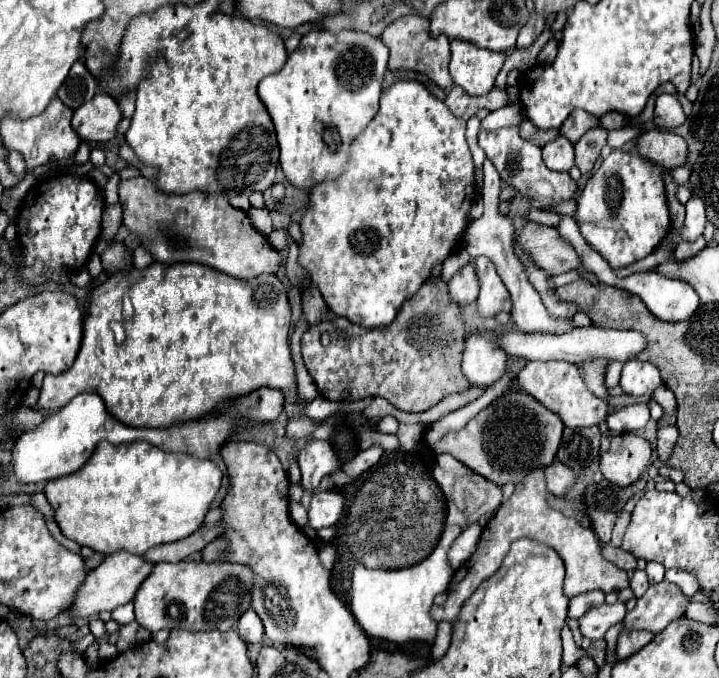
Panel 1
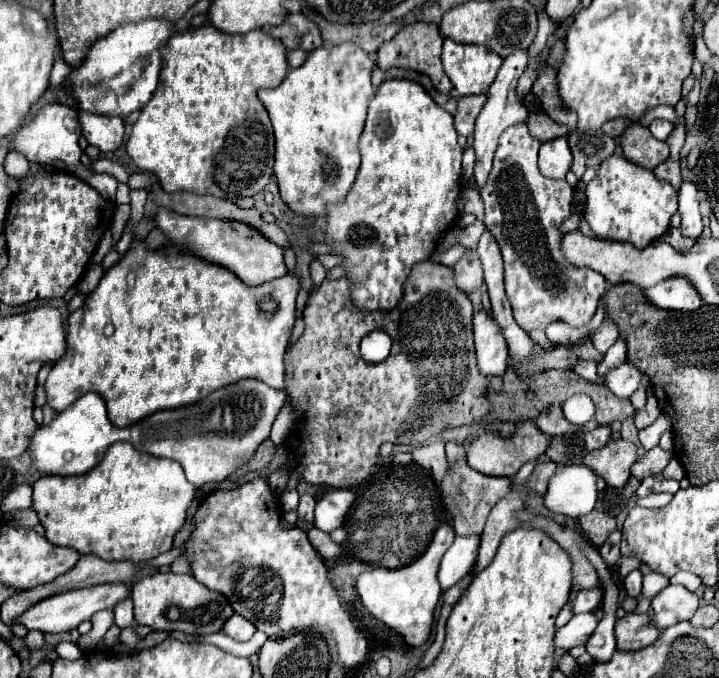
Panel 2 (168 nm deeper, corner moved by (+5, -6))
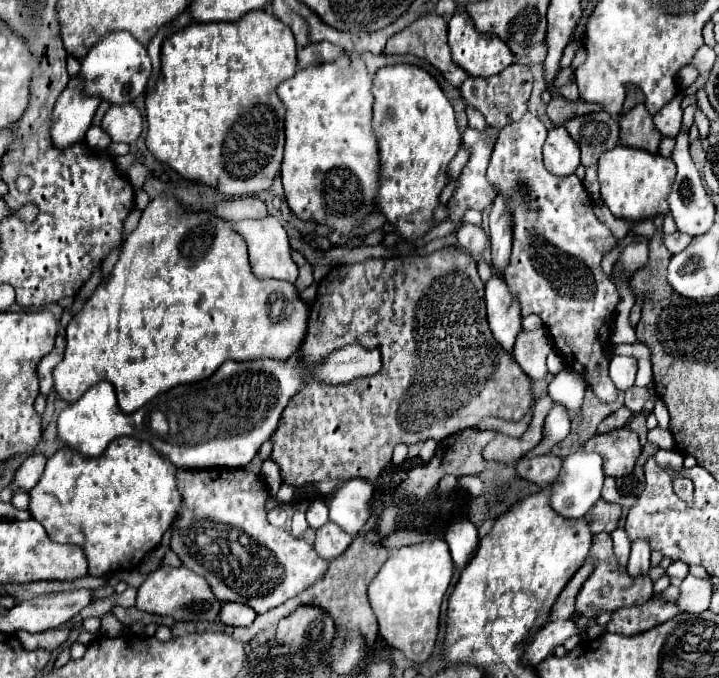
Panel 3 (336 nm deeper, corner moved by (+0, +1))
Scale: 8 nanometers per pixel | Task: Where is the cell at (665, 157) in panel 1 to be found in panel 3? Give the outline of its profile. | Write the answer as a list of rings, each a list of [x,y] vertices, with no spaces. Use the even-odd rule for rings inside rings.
[[[644,104],[634,106],[628,114],[620,118],[620,142],[630,148],[640,148],[656,154],[662,134],[656,130],[652,116]]]

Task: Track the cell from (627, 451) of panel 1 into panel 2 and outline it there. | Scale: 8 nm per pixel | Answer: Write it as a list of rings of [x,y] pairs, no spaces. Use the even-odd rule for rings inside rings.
[[[611,439],[605,447],[585,455],[583,463],[595,469],[611,487],[623,487],[629,479],[629,467],[637,461],[637,447],[625,439]]]

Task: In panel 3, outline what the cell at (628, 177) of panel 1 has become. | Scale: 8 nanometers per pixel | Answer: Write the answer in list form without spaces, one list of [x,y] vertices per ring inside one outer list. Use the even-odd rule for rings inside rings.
[[[618,144],[616,148],[604,152],[598,160],[598,180],[600,196],[608,210],[622,220],[646,220],[656,218],[656,214],[668,214],[666,198],[670,196],[670,186],[676,178],[676,166],[672,160],[660,154],[650,154],[646,150],[626,148]]]

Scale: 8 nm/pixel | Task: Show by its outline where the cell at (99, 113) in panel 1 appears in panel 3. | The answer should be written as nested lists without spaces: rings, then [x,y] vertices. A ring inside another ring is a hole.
[[[110,106],[102,118],[102,130],[112,138],[112,142],[134,142],[142,132],[142,116],[132,106]]]

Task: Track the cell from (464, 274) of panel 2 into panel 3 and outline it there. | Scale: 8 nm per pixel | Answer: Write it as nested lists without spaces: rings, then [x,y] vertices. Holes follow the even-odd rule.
[[[460,224],[460,228],[456,230],[458,234],[458,244],[462,246],[462,250],[480,260],[484,250],[488,248],[488,236],[486,232],[482,230],[482,226],[472,226],[472,224]]]

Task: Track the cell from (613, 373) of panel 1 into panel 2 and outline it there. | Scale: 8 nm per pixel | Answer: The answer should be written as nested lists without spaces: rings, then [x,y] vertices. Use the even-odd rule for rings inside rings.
[[[619,337],[615,341],[615,345],[605,353],[603,363],[597,365],[597,375],[603,377],[611,367],[617,367],[617,365],[621,365],[625,361],[627,361],[627,343],[625,343],[623,337]]]

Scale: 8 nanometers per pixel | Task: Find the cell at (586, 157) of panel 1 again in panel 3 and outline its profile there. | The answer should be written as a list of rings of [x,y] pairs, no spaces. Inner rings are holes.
[[[592,112],[576,116],[564,124],[582,152],[582,166],[598,162],[600,154],[618,144],[618,120],[608,112]]]

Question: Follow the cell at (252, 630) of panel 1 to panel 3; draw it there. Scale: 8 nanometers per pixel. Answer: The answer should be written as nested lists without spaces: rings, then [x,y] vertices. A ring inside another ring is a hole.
[[[226,602],[220,610],[220,622],[226,626],[250,626],[256,618],[256,612],[250,606],[238,602]]]

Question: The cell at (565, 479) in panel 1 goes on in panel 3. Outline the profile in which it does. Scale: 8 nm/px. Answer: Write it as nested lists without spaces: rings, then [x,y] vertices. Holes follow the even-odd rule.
[[[544,454],[544,456],[534,456],[534,458],[522,458],[522,462],[516,464],[516,470],[522,478],[540,484],[540,486],[550,486],[554,478],[558,476],[562,466],[562,458],[554,454]]]

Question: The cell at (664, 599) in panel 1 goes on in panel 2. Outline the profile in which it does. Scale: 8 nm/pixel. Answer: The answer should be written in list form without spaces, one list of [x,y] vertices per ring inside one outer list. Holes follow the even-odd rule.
[[[669,585],[653,597],[647,615],[659,629],[667,629],[671,625],[677,625],[679,621],[691,619],[697,609],[699,597],[695,593],[691,593],[683,585]]]

